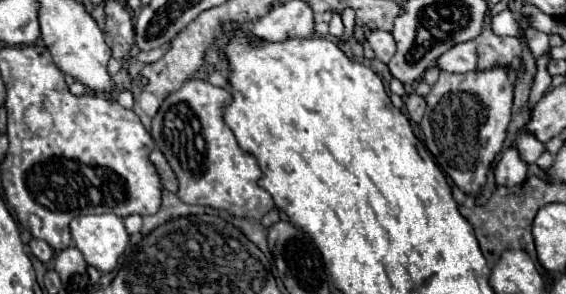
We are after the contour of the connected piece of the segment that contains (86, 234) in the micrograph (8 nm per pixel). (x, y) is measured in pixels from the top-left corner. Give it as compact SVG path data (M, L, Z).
M113 213L75 217L71 221L71 237L85 261L103 273L117 267L117 261L129 243L123 219Z

